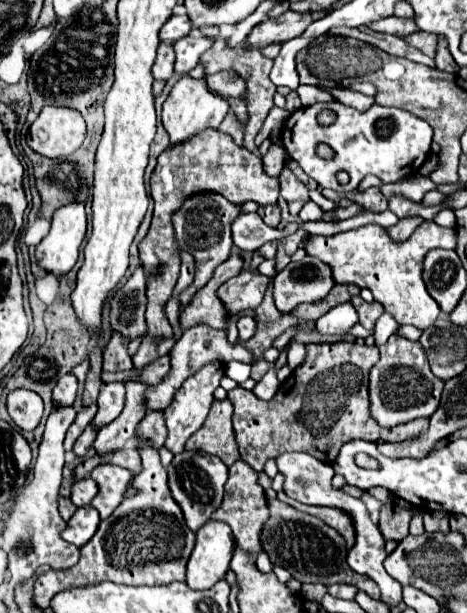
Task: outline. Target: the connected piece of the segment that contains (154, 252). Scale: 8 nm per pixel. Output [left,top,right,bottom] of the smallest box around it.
[140,130,280,336]

